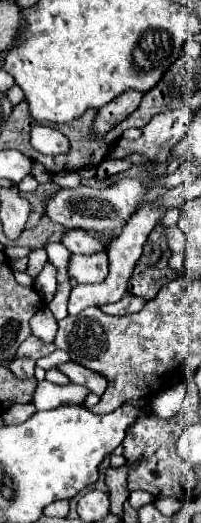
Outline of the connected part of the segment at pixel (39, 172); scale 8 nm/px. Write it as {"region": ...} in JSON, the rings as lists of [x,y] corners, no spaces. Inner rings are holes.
{"region":[[[32,161],[32,169],[30,169],[30,175],[38,181],[38,183],[48,183],[52,179],[52,175],[38,163],[38,161]]]}

